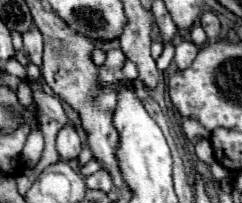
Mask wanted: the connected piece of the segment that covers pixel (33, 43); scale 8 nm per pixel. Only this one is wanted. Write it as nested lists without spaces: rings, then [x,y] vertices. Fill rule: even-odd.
[[[32,28],[28,32],[22,34],[24,38],[24,52],[28,56],[30,62],[34,62],[36,66],[42,66],[42,34],[38,28]]]

